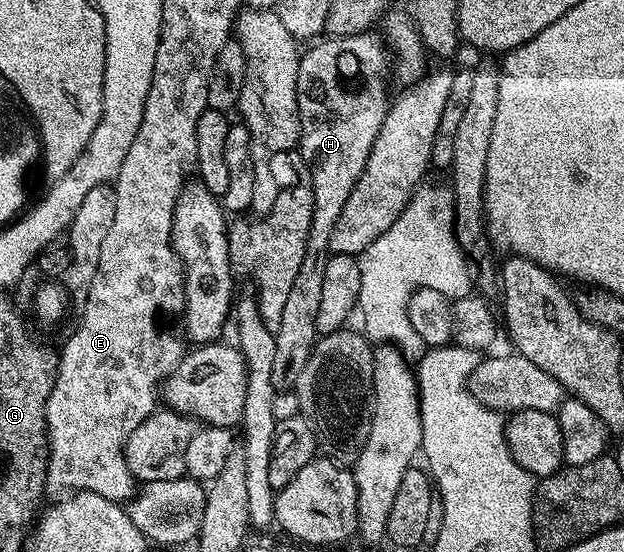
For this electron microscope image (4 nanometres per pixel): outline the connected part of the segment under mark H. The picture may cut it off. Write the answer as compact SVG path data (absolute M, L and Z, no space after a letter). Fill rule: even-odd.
M375 31L348 37L328 36L327 41L323 40L316 40L312 49L302 50L297 67L297 153L303 156L311 176L313 223L309 227L305 259L301 259L301 268L293 279L281 323L274 330L277 356L273 358L273 383L279 391L294 390L315 348L315 320L321 308L321 286L325 279L325 263L331 253L333 227L345 208L345 199L349 199L357 179L361 179L361 171L365 171L365 163L389 108L386 89L393 57L386 40Z

